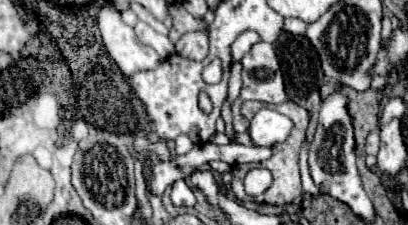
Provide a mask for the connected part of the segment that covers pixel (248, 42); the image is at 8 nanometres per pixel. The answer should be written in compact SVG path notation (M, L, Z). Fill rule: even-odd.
M244 32L244 34L240 34L240 36L236 38L234 46L232 46L232 60L234 60L234 62L240 62L242 56L250 50L250 46L256 44L258 40L260 40L260 36L258 36L256 32Z

